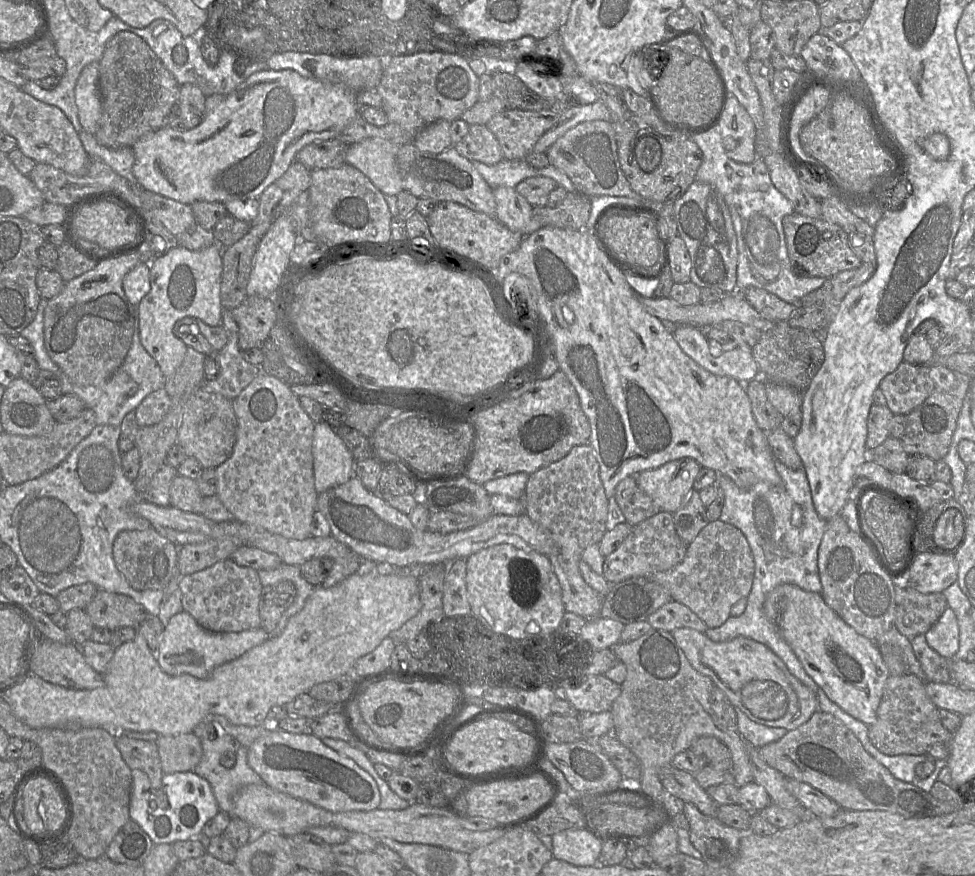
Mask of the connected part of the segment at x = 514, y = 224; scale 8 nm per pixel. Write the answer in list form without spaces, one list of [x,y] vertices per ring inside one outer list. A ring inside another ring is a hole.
[[[513,187],[493,189],[496,218],[514,232],[523,232],[532,217],[533,206]]]

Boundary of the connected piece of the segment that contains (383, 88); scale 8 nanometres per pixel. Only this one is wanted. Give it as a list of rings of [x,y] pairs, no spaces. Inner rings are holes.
[[[420,51],[389,57],[376,87],[389,122],[400,125],[408,134],[415,136],[437,120],[452,122],[461,118],[465,111],[474,106],[479,96],[479,76],[468,61],[461,54],[440,51]]]

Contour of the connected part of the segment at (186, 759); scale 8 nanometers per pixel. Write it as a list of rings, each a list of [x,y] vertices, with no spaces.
[[[194,733],[159,736],[155,743],[164,774],[193,771],[203,755],[201,741]]]

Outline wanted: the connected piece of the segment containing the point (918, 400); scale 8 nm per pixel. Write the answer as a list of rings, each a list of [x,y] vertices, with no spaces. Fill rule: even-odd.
[[[903,361],[879,384],[888,408],[894,414],[908,415],[924,403],[935,389],[929,376],[929,365],[914,365]]]

